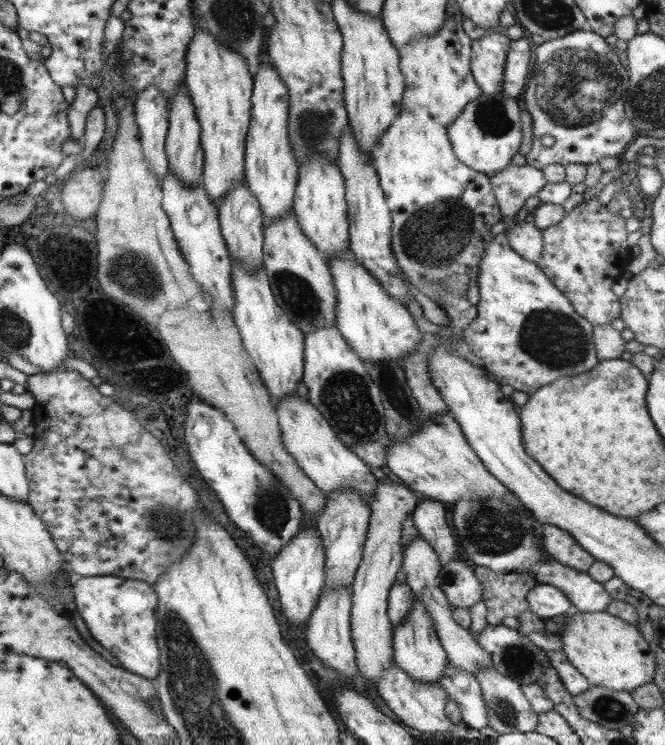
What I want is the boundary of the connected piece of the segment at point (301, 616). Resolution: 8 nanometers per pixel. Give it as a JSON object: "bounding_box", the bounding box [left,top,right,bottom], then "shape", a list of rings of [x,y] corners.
{"bounding_box":[272,526,326,626],"shape":[[[301,526],[300,531],[296,533],[296,537],[292,537],[292,541],[284,544],[284,549],[272,558],[272,574],[274,574],[274,586],[278,590],[278,601],[282,614],[288,618],[290,624],[298,626],[298,624],[306,625],[309,622],[309,616],[313,613],[313,609],[317,607],[316,601],[320,599],[325,587],[326,578],[326,555],[324,555],[324,547],[322,547],[322,537],[316,529],[305,528]]]}

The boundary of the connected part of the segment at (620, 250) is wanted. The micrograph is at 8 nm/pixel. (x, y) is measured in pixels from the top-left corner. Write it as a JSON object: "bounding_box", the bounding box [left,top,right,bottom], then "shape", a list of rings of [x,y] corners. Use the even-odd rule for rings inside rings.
{"bounding_box":[536,197,633,326],"shape":[[[598,197],[583,202],[573,208],[565,217],[555,225],[542,230],[544,250],[536,264],[542,272],[563,292],[572,303],[573,309],[590,322],[590,325],[600,326],[611,324],[613,320],[620,319],[621,302],[612,291],[614,283],[623,277],[626,267],[633,260],[631,248],[626,243],[626,219],[619,213],[608,211],[606,205],[600,204]]]}

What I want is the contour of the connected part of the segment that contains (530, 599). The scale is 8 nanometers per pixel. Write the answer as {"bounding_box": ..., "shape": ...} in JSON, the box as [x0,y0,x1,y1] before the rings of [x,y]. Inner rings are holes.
{"bounding_box":[526,584,574,620],"shape":[[[538,584],[530,590],[526,600],[530,610],[544,620],[562,616],[574,608],[570,600],[558,588],[548,584]]]}

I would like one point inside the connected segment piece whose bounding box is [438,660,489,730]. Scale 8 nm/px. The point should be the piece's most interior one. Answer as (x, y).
(463, 688)

